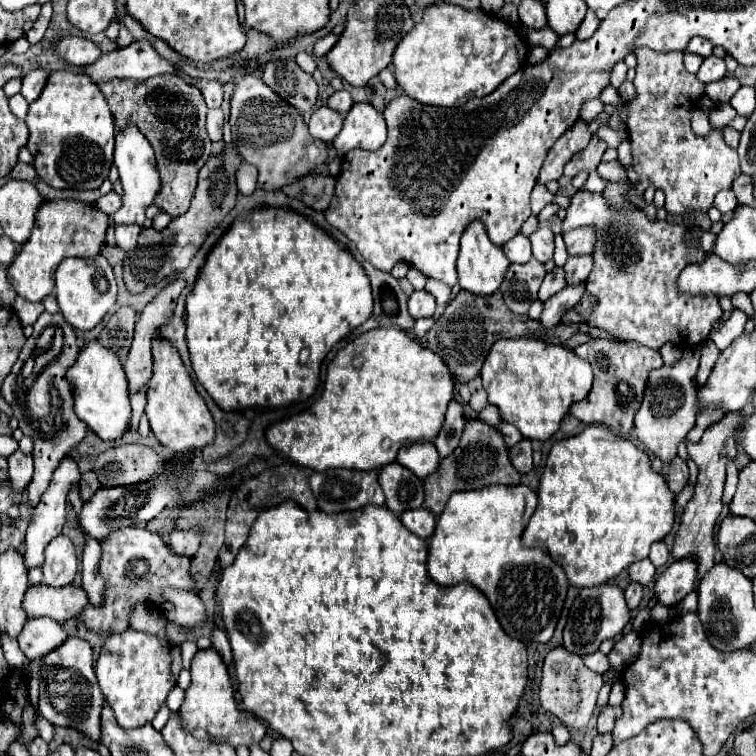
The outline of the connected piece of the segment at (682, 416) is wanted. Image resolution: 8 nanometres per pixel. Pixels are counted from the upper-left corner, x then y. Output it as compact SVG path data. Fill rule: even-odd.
M687 349L683 353L683 359L675 365L663 365L661 369L655 369L649 373L645 397L641 403L641 409L635 415L635 435L639 445L651 453L653 457L659 457L663 463L671 463L671 459L677 455L679 443L687 437L687 433L695 425L695 411L697 411L697 389L695 377L699 369L699 349Z

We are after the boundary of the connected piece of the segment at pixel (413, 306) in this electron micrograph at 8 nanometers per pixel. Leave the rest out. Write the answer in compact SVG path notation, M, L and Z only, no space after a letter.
M413 291L413 295L409 297L409 313L413 319L421 319L421 317L433 317L435 313L435 299L431 293L423 291Z

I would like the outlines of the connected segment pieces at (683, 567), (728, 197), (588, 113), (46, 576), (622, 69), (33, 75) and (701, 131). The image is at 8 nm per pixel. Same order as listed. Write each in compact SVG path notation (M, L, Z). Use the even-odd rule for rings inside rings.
M689 555L685 559L673 561L657 579L655 583L655 593L657 599L667 605L673 607L675 603L679 603L687 593L693 591L697 581L697 559L695 555Z
M721 191L717 197L715 197L715 203L713 203L721 213L729 213L735 209L737 205L737 197L733 191Z
M589 99L581 105L581 117L583 119L593 119L603 111L603 103L599 99Z
M59 535L45 547L45 563L41 565L43 581L51 587L63 587L69 585L77 571L77 557L75 547L69 537Z
M623 61L615 63L615 67L611 71L611 85L617 89L625 81L625 75L627 75L627 65Z
M43 69L31 71L31 73L27 73L27 75L23 77L21 95L31 103L31 101L35 101L35 99L41 95L45 83L47 83L47 71L43 71Z
M696 111L691 117L691 126L697 135L705 136L712 131L709 122L709 113L706 111Z

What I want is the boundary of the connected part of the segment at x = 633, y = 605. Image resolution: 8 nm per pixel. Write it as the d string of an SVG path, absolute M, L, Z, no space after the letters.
M631 583L627 589L625 589L625 601L627 601L627 607L631 611L635 611L641 603L641 593L643 593L643 587L639 583Z

